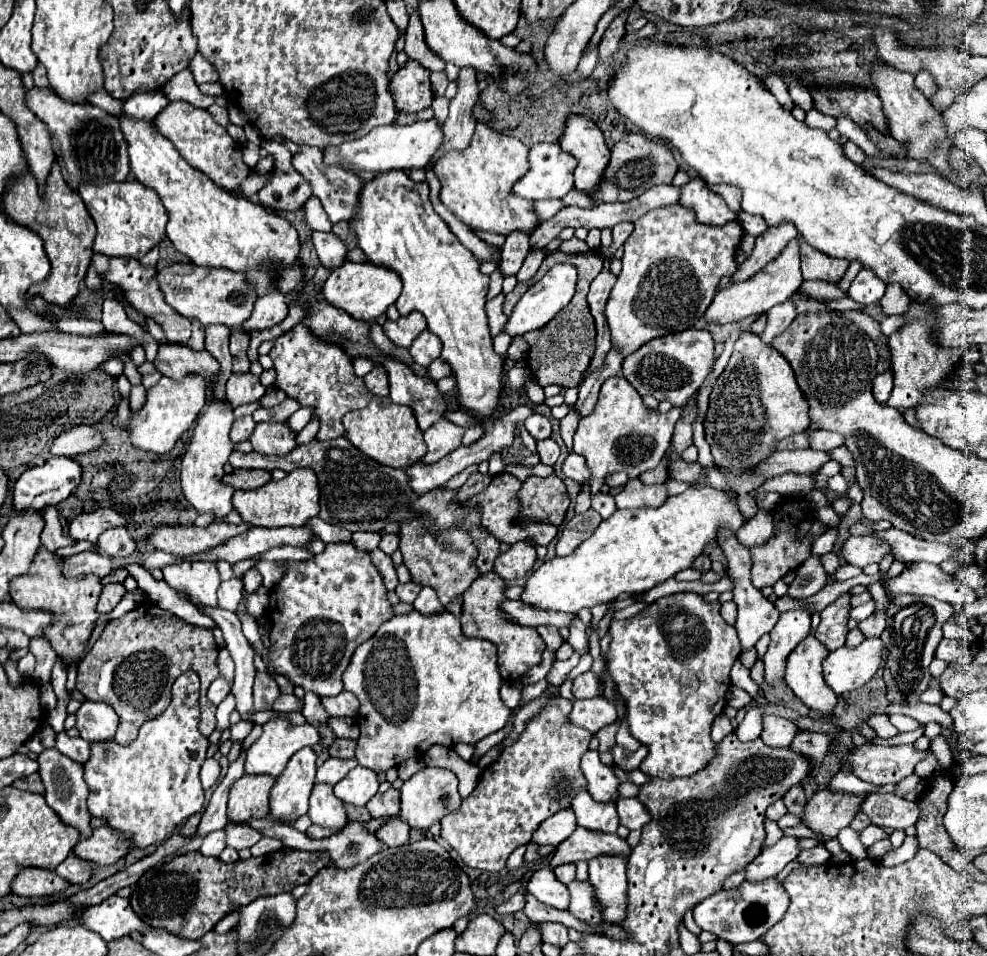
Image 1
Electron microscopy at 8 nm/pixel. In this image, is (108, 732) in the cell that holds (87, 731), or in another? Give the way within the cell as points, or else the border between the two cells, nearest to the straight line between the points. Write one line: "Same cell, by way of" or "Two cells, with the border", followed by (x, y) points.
Same cell, by way of (97, 729)

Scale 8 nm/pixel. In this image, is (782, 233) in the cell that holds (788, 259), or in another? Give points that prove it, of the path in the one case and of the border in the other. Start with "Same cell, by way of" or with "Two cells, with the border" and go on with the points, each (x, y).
Two cells, with the border (753, 277), (769, 262), (772, 262), (785, 249), (785, 246), (789, 245), (791, 240), (800, 238)

